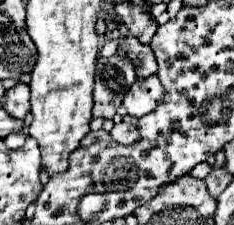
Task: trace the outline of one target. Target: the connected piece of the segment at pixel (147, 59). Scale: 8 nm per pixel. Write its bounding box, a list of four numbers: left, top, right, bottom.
[118,34,158,78]

